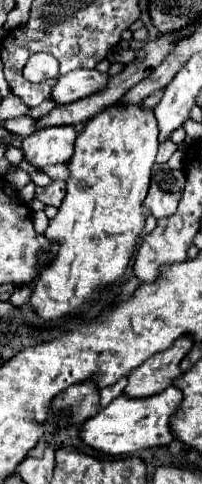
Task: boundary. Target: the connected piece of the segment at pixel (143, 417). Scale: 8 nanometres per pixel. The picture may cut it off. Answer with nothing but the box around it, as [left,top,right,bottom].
[81,385,183,455]

